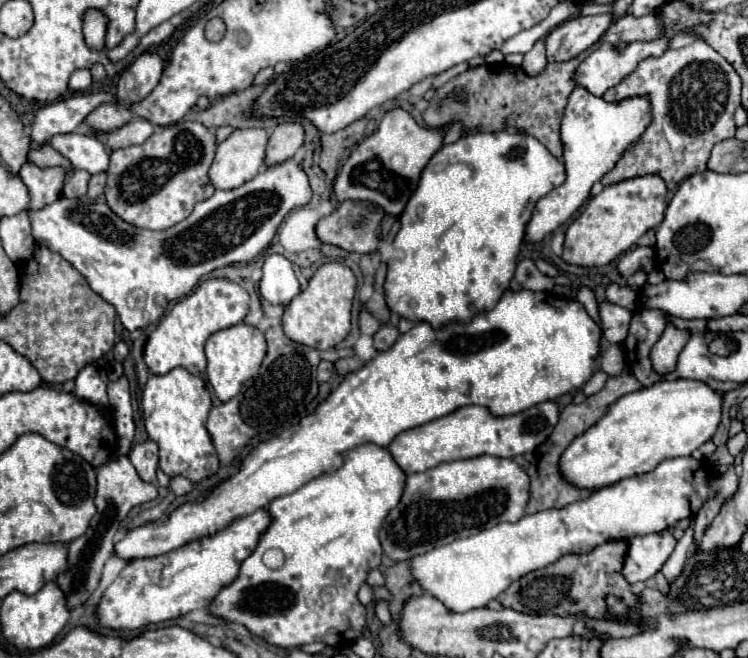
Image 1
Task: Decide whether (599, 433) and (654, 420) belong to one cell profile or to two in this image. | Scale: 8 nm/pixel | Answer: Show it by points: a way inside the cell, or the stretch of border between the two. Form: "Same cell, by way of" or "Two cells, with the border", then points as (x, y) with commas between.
Same cell, by way of (626, 431)

